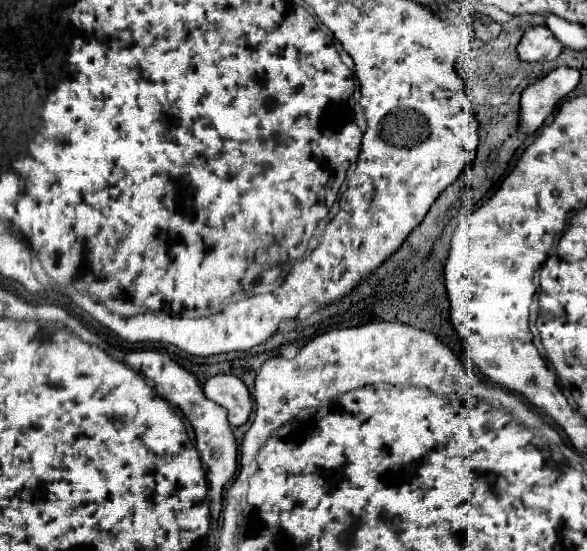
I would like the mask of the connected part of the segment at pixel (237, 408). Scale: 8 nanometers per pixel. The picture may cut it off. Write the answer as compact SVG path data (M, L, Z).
M232 374L212 376L204 384L204 394L228 410L228 420L232 426L242 426L250 418L252 398L240 378Z

